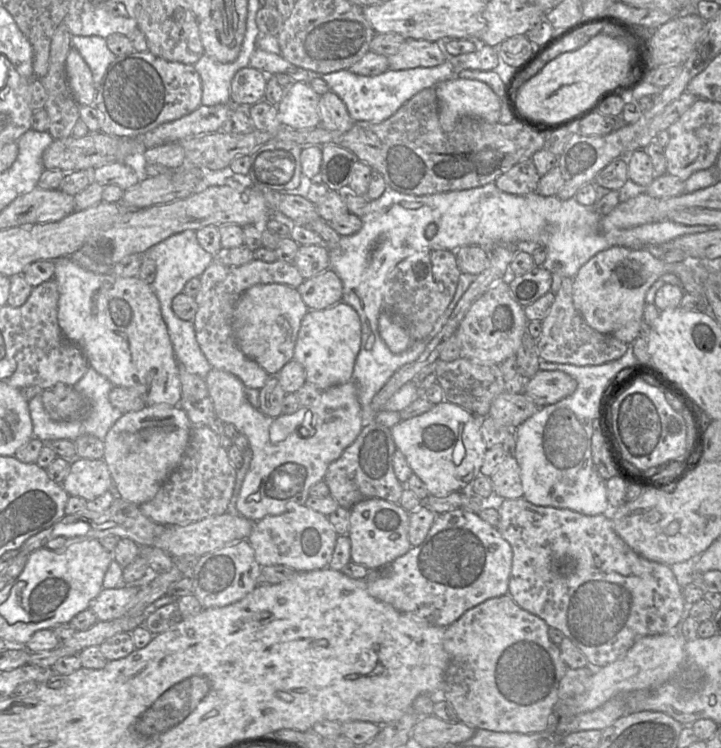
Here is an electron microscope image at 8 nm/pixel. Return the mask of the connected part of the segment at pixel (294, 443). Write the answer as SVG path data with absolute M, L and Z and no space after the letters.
M211 368L205 377L206 386L213 402L216 418L224 424L232 424L239 433L245 435L253 452L250 467L243 480L236 507L239 514L252 522L266 516L280 515L294 506L304 505L310 488L325 477L328 466L337 460L361 432L365 421L358 400L358 388L354 381L332 386L322 391L320 397L311 405L303 406L292 414L271 417L251 405L247 396L247 387L235 375Z

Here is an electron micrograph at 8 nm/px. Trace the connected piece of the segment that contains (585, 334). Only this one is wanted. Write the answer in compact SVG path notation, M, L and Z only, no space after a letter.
M564 278L546 318L541 322L541 335L537 339L537 349L541 360L575 366L601 365L620 359L628 345L612 335L602 334L591 328L573 304L573 279Z

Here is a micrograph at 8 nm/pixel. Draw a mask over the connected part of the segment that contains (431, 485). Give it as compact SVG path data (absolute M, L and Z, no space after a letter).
M444 400L428 412L390 428L396 449L404 454L429 495L446 497L456 491L469 490L472 481L480 474L487 450L480 432L482 418Z

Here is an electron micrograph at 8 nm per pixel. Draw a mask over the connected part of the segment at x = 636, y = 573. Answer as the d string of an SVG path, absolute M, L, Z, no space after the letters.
M522 498L505 499L498 509L500 521L496 527L503 538L510 544L513 552L508 595L525 611L543 619L549 627L560 630L585 655L589 665L603 667L616 661L643 636L666 634L675 631L682 618L685 600L682 588L670 566L653 562L634 552L615 532L610 515L588 516L569 509L536 506Z

